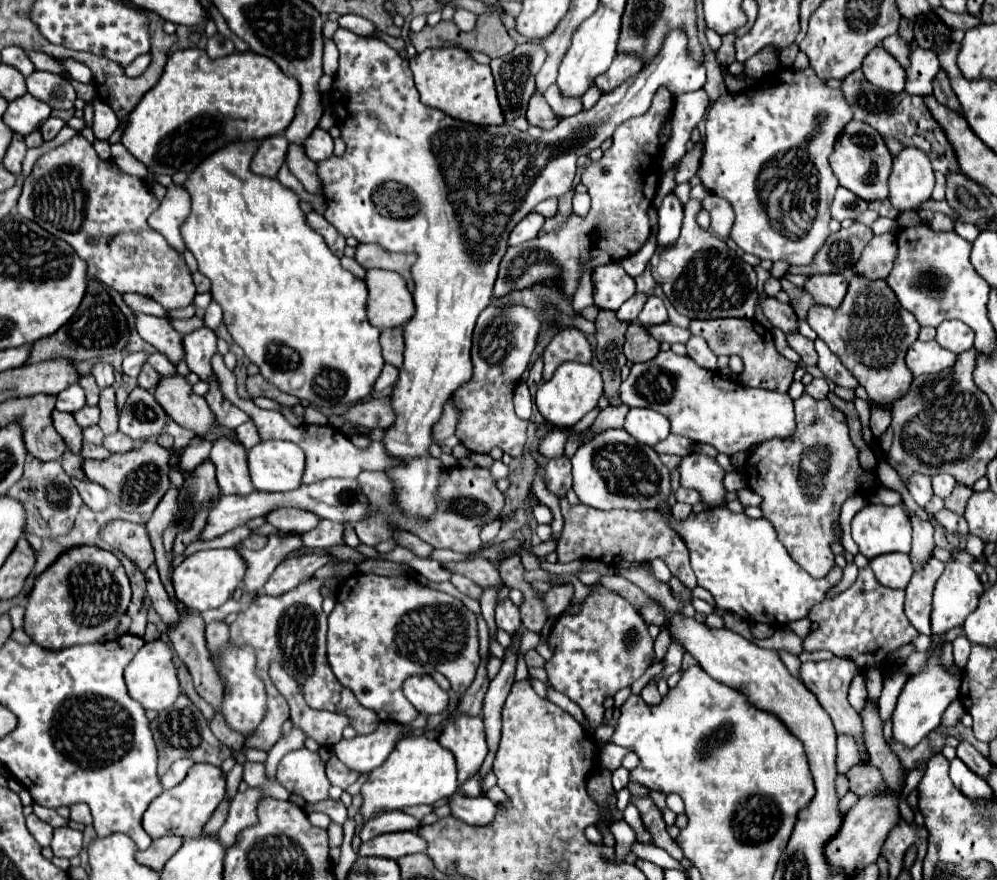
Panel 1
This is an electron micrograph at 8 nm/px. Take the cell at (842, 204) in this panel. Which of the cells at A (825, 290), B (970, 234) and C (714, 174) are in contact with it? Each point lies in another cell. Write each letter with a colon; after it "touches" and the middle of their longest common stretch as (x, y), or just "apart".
A: apart
B: apart
C: touches (832, 201)

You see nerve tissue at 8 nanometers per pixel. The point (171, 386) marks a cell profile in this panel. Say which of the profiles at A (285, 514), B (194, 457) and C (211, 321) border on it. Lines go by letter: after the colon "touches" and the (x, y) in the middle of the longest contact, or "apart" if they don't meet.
A: apart
B: touches (204, 438)
C: apart

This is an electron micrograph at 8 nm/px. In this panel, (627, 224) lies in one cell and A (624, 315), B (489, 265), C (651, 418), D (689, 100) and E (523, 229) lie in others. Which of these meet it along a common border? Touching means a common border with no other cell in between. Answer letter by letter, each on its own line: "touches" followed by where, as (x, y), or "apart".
A: apart
B: touches (647, 108)
C: apart
D: touches (659, 160)
E: touches (525, 242)

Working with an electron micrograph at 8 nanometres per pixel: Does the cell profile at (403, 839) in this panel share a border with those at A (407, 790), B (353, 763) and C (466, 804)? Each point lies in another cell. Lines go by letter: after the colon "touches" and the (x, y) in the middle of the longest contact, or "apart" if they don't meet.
A: apart
B: apart
C: apart

